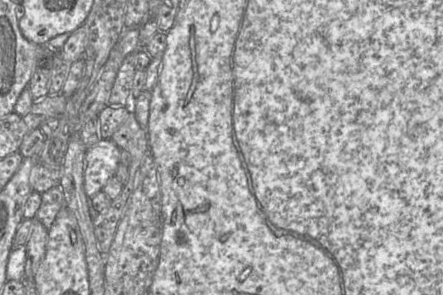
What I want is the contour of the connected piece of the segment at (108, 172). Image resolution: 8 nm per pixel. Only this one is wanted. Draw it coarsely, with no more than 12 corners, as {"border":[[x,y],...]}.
{"border":[[112,139],[87,149],[84,190],[89,198],[115,175],[120,150]]}

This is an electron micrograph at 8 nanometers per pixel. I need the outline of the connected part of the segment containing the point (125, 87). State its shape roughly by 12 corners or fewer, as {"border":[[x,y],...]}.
{"border":[[135,54],[125,56],[108,99],[133,113]]}

